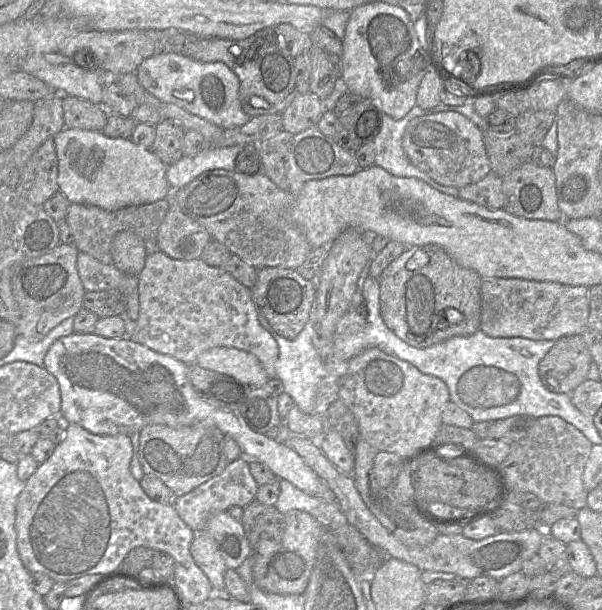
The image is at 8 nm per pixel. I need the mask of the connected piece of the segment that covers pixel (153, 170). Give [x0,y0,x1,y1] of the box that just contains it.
[52,128,172,211]

